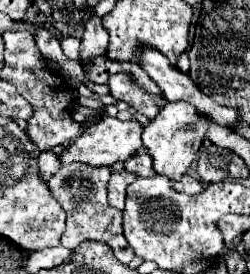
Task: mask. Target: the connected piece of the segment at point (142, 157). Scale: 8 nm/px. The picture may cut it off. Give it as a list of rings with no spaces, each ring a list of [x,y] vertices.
[[[138,149],[130,159],[126,159],[124,167],[126,167],[126,171],[136,173],[140,177],[152,177],[154,175],[152,163],[150,163],[150,155],[144,149]]]

